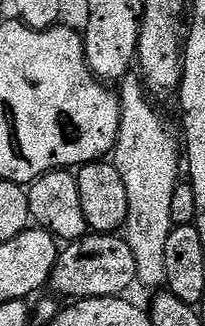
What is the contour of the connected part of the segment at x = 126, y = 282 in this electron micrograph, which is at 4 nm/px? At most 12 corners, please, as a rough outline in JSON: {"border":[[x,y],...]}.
{"border":[[86,233],[60,252],[51,287],[112,299],[137,283],[131,245]]}

